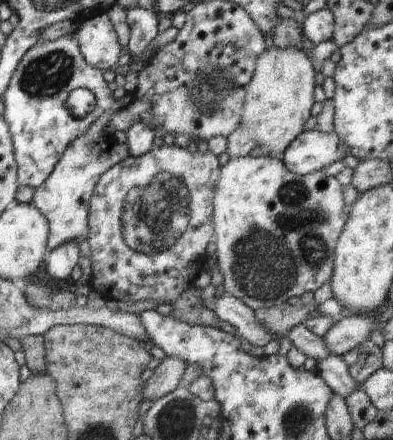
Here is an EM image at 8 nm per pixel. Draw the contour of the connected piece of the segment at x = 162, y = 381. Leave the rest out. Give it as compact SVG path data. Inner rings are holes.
M166 356L158 368L153 370L152 378L144 383L142 399L156 401L166 394L171 394L180 387L182 376L188 375L187 365L182 358Z

